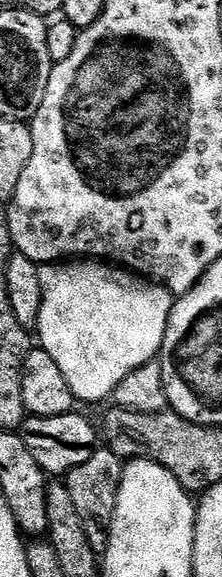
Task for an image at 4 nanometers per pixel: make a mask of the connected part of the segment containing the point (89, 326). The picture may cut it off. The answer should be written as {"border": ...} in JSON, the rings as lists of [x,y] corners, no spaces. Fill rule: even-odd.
{"border":[[[65,260],[60,264],[45,264],[41,266],[39,272],[39,284],[43,284],[43,308],[39,308],[39,324],[35,331],[36,337],[41,337],[40,349],[45,350],[59,364],[59,369],[63,372],[63,377],[67,379],[67,384],[71,384],[71,392],[78,403],[81,402],[101,402],[110,397],[118,384],[130,374],[135,372],[143,364],[154,361],[161,353],[163,336],[167,332],[167,320],[173,307],[175,298],[170,294],[166,286],[158,286],[155,282],[150,282],[148,278],[134,274],[116,264],[110,264],[105,260]]]}

